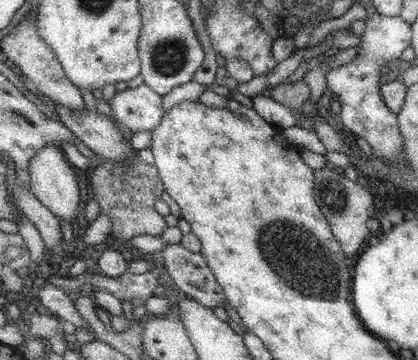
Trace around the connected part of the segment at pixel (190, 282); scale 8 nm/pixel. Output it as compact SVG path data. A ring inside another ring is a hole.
M169 244L159 254L170 280L181 292L189 294L207 308L227 304L223 287L219 285L213 271L201 253L191 252L181 244Z

